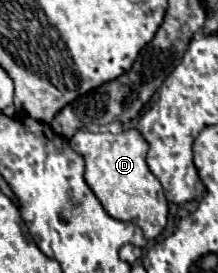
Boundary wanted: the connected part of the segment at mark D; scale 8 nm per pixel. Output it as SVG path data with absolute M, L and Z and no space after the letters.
M134 128L122 130L120 134L92 134L88 130L78 130L68 142L74 148L74 152L78 152L84 158L84 180L96 194L104 210L116 220L132 220L136 226L142 228L146 240L160 236L168 218L168 202L164 198L162 184L146 164L146 152L150 146L146 144L146 140L142 140L142 134Z

